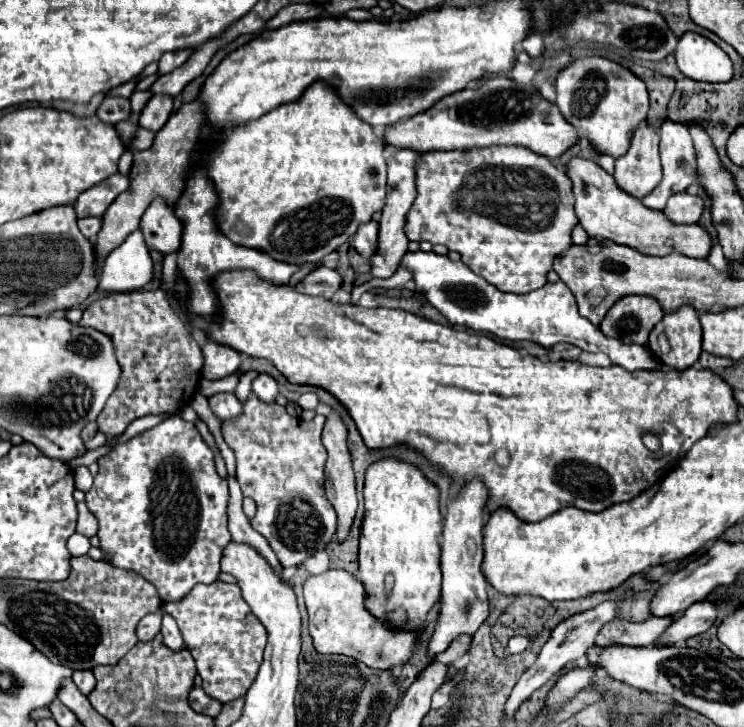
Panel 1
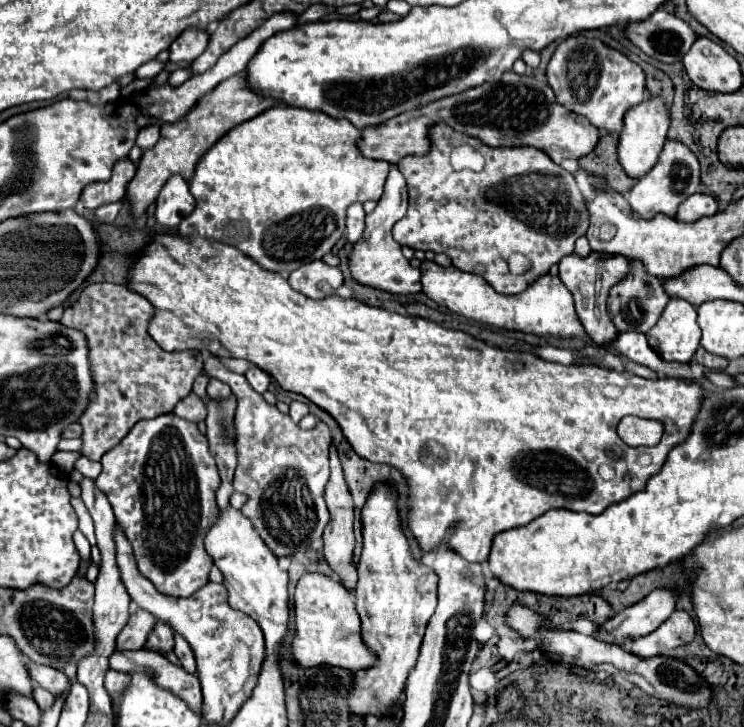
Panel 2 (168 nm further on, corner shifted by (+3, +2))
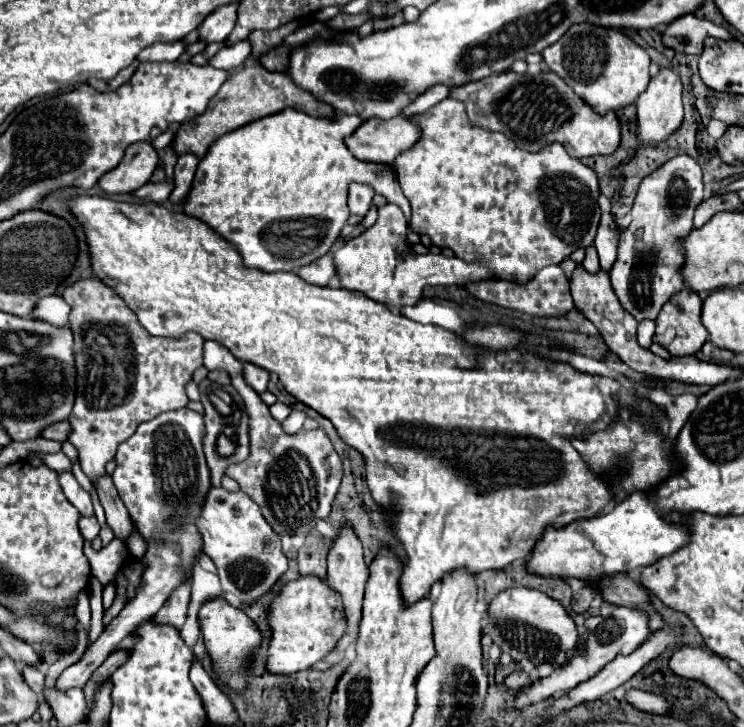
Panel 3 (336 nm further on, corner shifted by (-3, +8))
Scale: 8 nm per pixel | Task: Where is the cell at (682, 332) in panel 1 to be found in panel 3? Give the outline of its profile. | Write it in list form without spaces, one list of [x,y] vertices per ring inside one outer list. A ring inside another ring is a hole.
[[[683,288],[675,296],[671,296],[669,302],[663,306],[663,310],[659,312],[659,316],[655,320],[656,328],[653,342],[669,350],[671,356],[697,354],[701,350],[701,346],[707,342],[707,336],[709,336],[705,326],[701,324],[701,304],[703,302],[697,296],[697,292],[693,292],[689,288]]]

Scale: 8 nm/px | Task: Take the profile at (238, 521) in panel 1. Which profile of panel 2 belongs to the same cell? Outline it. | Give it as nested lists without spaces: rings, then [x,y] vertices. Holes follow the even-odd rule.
[[[231,394],[229,398],[217,402],[207,402],[207,438],[209,450],[217,462],[221,474],[221,486],[217,490],[217,506],[219,510],[229,510],[229,498],[233,494],[233,470],[237,466],[237,456],[233,450],[233,414],[235,414],[237,398]]]

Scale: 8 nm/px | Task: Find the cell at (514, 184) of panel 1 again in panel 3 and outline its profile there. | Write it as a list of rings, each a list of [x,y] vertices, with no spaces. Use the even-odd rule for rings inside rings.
[[[453,98],[417,114],[415,124],[421,130],[419,140],[393,162],[397,182],[413,208],[413,232],[429,234],[433,244],[451,248],[465,262],[487,260],[487,266],[495,268],[497,278],[511,282],[527,282],[541,268],[561,264],[577,248],[593,244],[601,218],[597,206],[601,194],[599,178],[589,166],[571,158],[561,144],[551,144],[535,154],[525,152],[503,134],[473,126],[467,118],[465,104]]]

